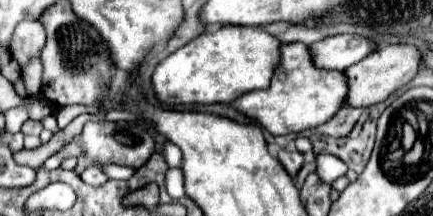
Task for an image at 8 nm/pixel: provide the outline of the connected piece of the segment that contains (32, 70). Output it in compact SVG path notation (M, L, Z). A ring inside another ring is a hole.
M37 57L29 59L29 63L21 71L21 79L25 83L25 89L27 89L29 97L37 95L39 89L41 89L41 71L43 71L43 67L41 67L41 61Z

